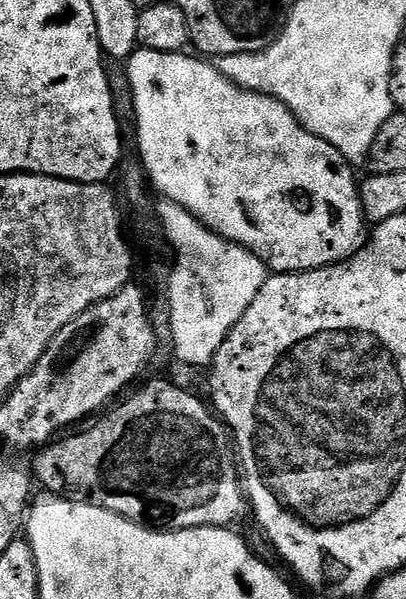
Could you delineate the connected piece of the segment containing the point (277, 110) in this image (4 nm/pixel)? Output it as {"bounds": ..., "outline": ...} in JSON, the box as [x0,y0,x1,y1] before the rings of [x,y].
{"bounds":[125,48,365,274],"outline":[[[139,48],[131,53],[126,61],[125,79],[131,83],[131,93],[133,94],[133,102],[135,103],[135,122],[134,131],[139,131],[139,156],[143,159],[141,165],[142,171],[145,173],[146,179],[149,181],[150,187],[160,192],[163,200],[171,200],[177,206],[181,206],[185,210],[189,210],[189,214],[193,214],[202,222],[210,232],[216,232],[219,236],[223,236],[227,240],[231,240],[235,244],[242,244],[244,248],[248,248],[257,258],[261,258],[261,262],[267,265],[268,269],[275,274],[286,274],[289,272],[308,272],[309,270],[317,270],[324,268],[330,264],[339,264],[342,260],[348,260],[354,252],[359,251],[365,243],[365,228],[363,232],[363,224],[365,225],[365,217],[363,214],[363,203],[359,197],[360,181],[355,180],[356,169],[351,165],[339,151],[329,142],[325,142],[321,138],[317,138],[310,130],[304,128],[299,120],[295,117],[295,113],[290,112],[285,105],[275,96],[266,96],[264,92],[251,92],[247,88],[243,88],[240,84],[234,84],[228,76],[224,76],[214,63],[208,62],[206,59],[200,58],[198,55],[190,54],[187,56],[186,51],[182,52],[158,52],[157,50],[149,50],[148,48]]]}

